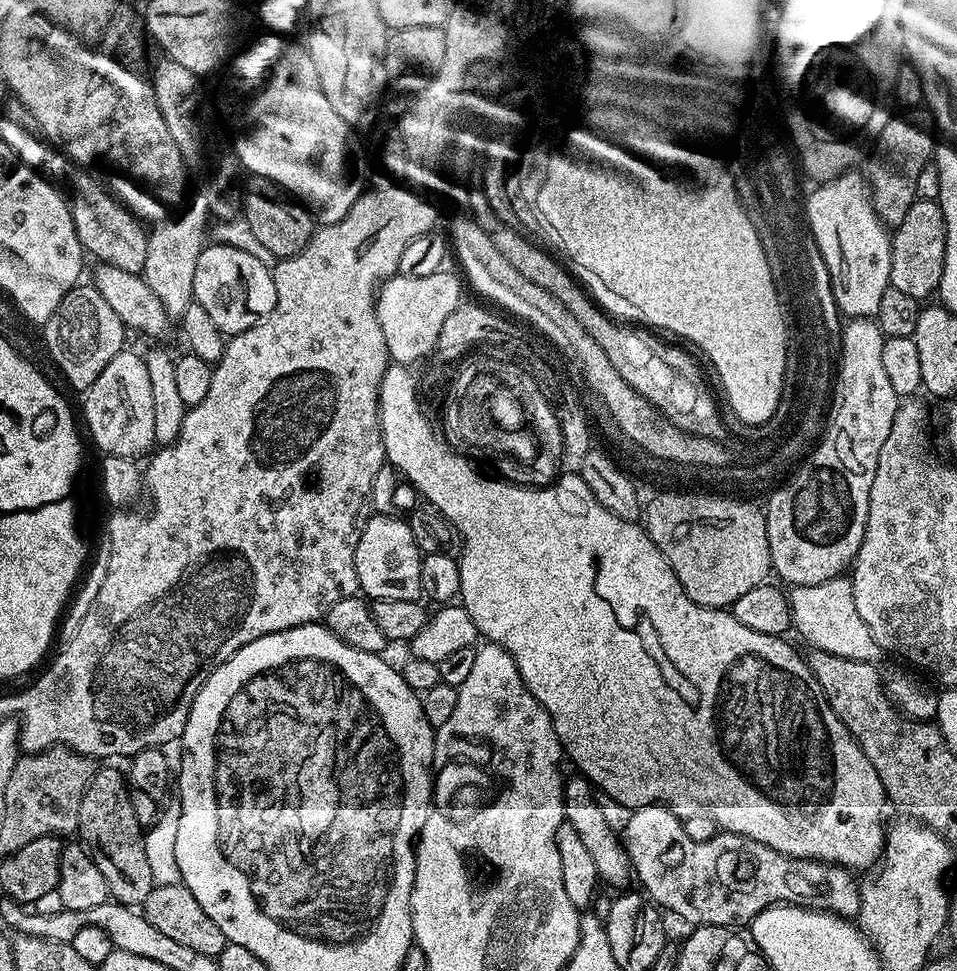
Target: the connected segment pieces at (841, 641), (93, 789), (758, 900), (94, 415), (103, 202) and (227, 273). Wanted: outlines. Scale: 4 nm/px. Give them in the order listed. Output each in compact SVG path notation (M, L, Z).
M836 576L814 586L795 585L788 594L795 631L817 651L834 654L836 657L875 663L882 654L870 628L862 621L854 604L852 581L849 577Z
M116 768L93 771L92 781L84 792L80 807L79 839L92 853L102 878L106 878L109 897L119 904L143 905L154 887L150 862L144 845L145 829L134 818L134 806L129 781L125 773Z
M665 804L634 808L627 816L624 832L622 828L622 839L624 847L628 850L628 856L632 859L632 871L638 884L640 880L639 887L647 893L652 903L665 913L673 912L674 915L689 920L692 926L702 924L748 926L759 912L781 902L788 906L832 912L845 918L859 917L860 885L857 877L852 877L855 875L840 864L823 864L821 860L803 860L787 856L778 850L770 850L770 846L762 842L754 842L754 838L746 838L723 830L717 831L716 836L710 838L710 842L694 842L694 838L686 835L684 820L675 816Z
M122 350L107 363L84 396L84 416L90 434L101 453L128 459L138 458L153 447L154 402L146 364L137 352Z
M80 170L76 177L73 175L72 196L70 192L70 207L74 218L74 230L78 234L78 242L89 257L97 256L95 259L102 264L118 266L118 270L127 272L143 273L146 266L146 246L148 245L148 232L145 225L137 217L133 216L108 190L100 185L90 176L87 171Z
M212 242L201 247L198 254L198 270L194 270L192 298L202 306L202 310L206 310L206 314L210 314L210 319L220 332L245 332L250 330L250 326L261 324L274 310L274 278L269 268L262 266L253 255L235 249L234 246Z

